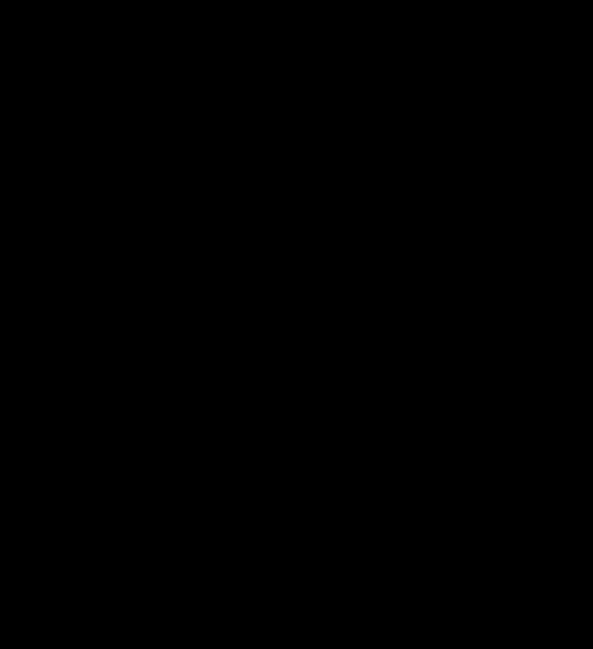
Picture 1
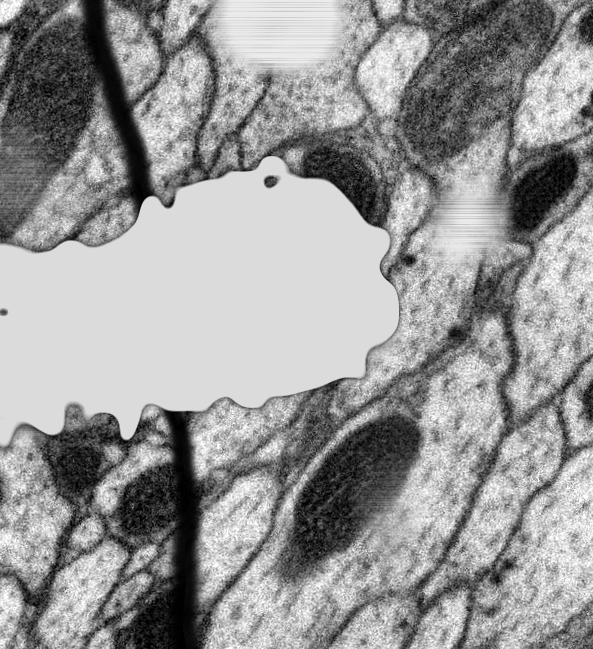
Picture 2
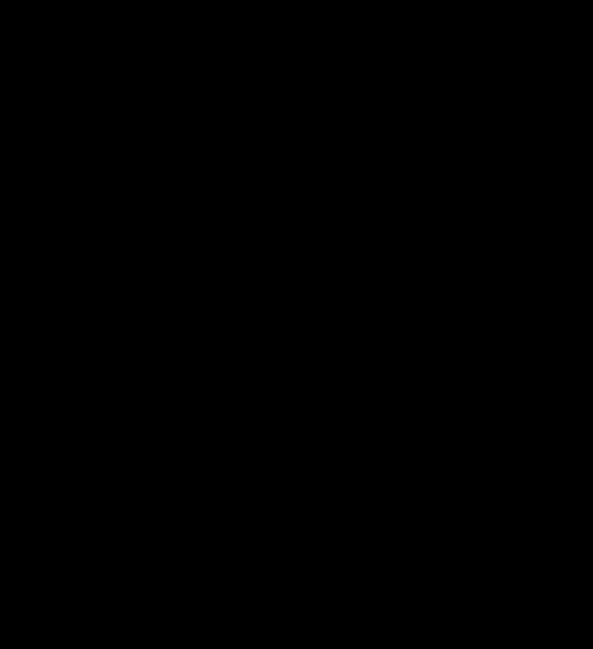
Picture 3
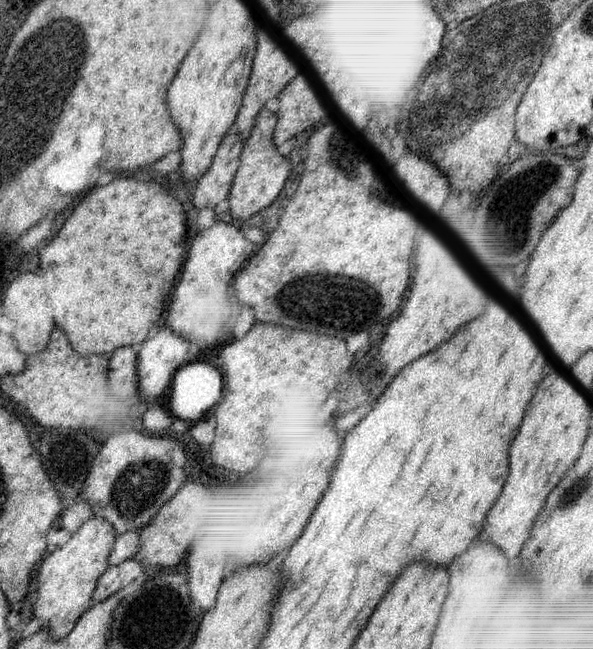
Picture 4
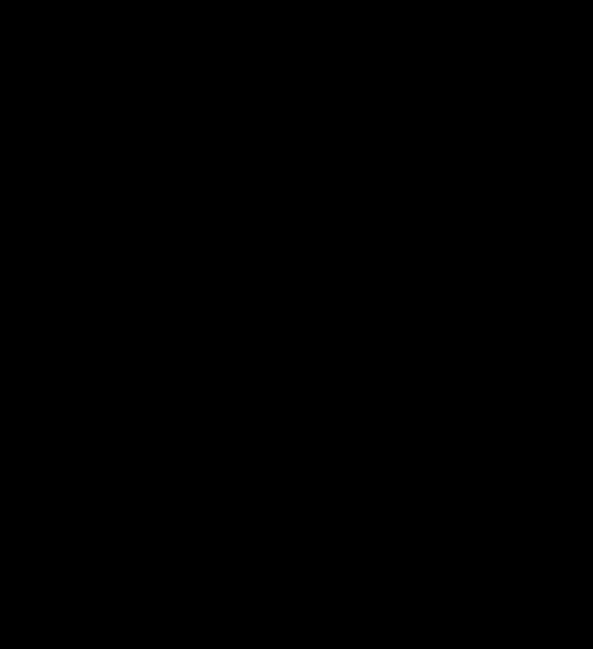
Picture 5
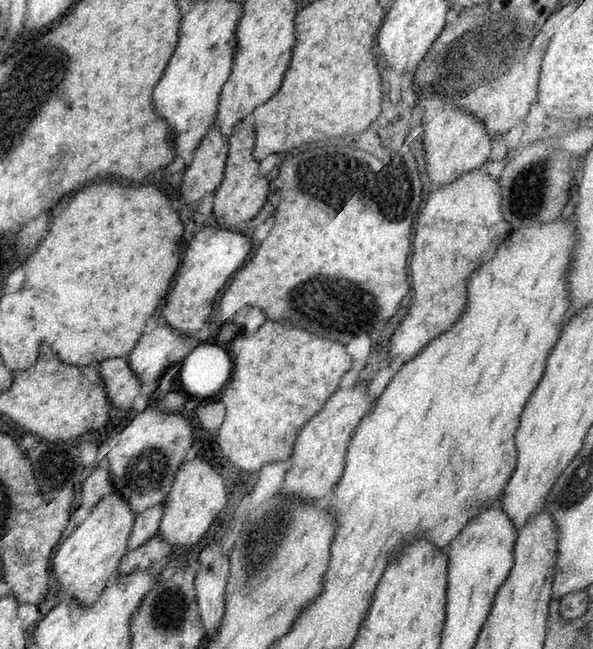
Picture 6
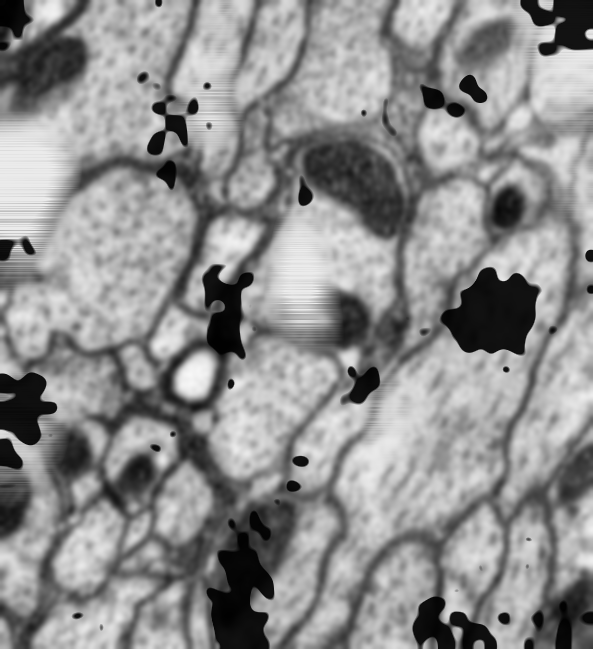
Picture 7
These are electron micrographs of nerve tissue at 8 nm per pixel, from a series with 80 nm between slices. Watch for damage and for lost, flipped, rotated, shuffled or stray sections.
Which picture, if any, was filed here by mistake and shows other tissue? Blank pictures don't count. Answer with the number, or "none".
none

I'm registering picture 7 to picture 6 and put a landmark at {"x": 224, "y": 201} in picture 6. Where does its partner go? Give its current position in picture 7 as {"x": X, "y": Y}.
{"x": 235, "y": 191}

